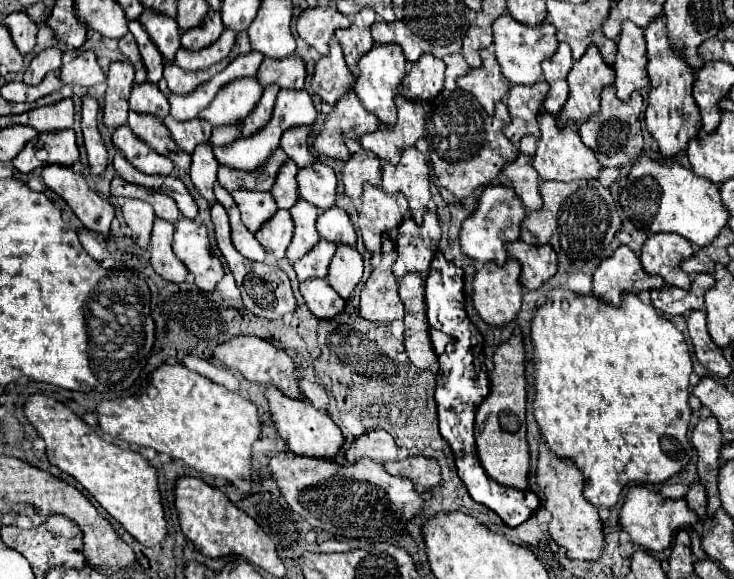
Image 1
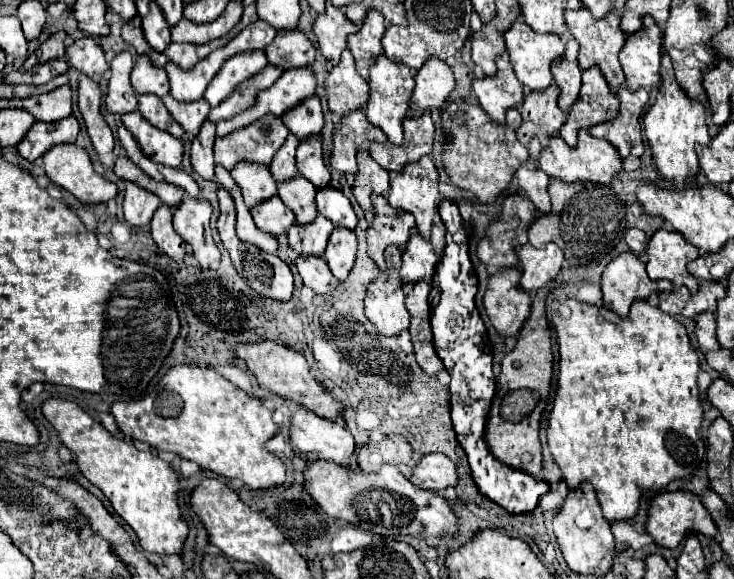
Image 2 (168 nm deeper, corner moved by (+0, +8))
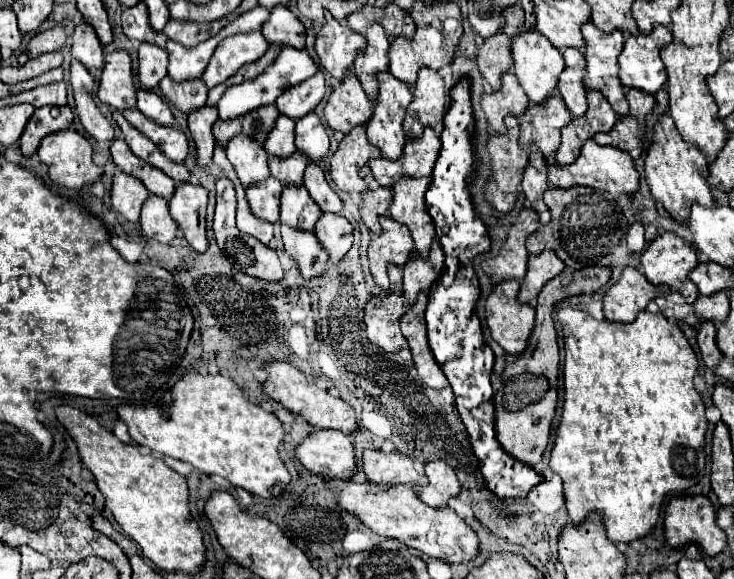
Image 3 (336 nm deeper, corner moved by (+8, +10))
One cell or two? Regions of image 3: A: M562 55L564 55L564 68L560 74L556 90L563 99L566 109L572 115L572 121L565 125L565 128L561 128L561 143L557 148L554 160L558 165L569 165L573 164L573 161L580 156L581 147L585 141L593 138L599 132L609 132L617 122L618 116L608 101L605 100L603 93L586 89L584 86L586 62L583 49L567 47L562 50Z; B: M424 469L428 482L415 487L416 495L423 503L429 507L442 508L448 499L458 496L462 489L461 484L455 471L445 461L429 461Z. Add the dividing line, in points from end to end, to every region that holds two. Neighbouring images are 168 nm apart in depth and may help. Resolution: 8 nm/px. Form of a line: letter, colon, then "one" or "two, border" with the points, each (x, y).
A: two, border (586, 89), (586, 111), (582, 115), (572, 117)
B: one

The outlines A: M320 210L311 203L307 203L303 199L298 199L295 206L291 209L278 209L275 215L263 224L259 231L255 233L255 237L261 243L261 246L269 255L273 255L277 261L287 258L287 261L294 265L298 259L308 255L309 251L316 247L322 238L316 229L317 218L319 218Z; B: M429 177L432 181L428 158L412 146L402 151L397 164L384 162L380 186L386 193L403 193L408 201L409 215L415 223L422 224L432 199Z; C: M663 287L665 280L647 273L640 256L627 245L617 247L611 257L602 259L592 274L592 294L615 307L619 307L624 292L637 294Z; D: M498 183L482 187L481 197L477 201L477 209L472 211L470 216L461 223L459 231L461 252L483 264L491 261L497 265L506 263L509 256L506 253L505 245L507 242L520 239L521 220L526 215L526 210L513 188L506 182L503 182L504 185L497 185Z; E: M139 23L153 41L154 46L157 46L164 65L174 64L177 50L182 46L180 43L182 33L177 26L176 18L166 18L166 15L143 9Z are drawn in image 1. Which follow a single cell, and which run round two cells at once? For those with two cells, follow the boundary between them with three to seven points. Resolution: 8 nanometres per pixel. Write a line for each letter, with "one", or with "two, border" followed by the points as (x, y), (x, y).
A: two, border (288, 209), (293, 224), (293, 234), (285, 251), (286, 256)
B: one
C: one
D: one
E: one

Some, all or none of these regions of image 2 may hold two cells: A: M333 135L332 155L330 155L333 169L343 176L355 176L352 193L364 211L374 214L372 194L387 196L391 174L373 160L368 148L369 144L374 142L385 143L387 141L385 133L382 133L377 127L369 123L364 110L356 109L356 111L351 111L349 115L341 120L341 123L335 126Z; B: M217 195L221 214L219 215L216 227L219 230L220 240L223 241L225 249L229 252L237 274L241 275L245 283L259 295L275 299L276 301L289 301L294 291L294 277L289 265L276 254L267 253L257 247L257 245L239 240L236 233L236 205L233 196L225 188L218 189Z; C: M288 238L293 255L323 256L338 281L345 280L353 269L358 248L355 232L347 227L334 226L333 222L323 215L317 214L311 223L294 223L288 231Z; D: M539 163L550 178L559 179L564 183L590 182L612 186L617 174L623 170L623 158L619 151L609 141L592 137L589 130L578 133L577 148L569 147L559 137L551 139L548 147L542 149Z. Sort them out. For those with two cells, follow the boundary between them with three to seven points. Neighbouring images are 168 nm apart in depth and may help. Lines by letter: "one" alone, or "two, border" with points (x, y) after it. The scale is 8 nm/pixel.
A: two, border (367, 150), (361, 149), (356, 154), (357, 173), (355, 176)
B: one
C: two, border (334, 226), (328, 241), (322, 255)
D: one

